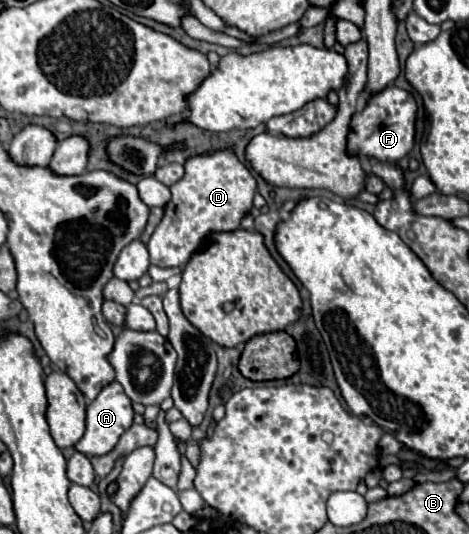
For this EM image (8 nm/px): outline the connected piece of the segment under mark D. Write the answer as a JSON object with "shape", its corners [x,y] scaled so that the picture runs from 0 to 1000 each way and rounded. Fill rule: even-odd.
{"shape":[[[495,279],[401,294],[392,316],[388,339],[362,350],[367,373],[354,380],[350,406],[316,451],[320,493],[337,500],[392,500],[448,436],[507,429],[546,365],[542,328]]]}

